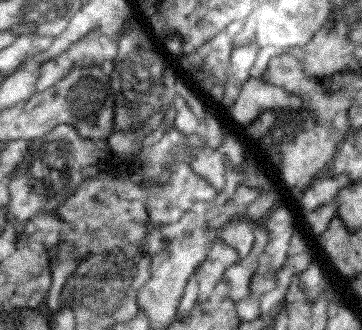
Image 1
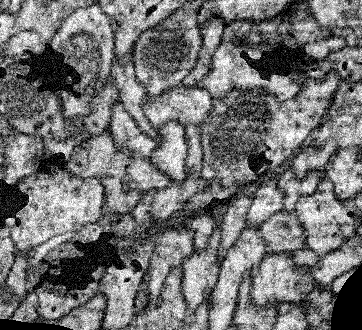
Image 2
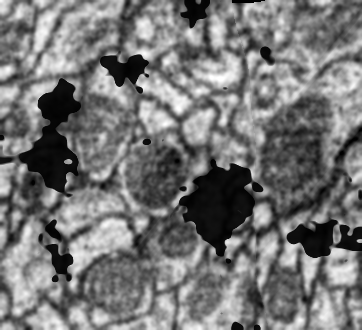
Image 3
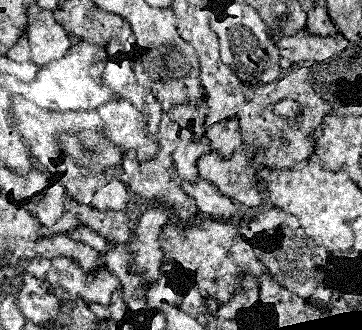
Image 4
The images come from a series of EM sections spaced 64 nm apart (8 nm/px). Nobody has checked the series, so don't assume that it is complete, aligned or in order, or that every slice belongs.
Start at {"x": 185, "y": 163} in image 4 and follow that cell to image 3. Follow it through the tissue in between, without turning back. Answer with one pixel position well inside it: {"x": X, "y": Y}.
{"x": 194, "y": 130}

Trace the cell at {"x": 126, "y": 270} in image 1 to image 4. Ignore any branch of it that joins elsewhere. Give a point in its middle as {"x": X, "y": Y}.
{"x": 292, "y": 259}

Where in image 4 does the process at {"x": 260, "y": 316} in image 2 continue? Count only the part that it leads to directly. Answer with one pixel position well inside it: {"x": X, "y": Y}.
{"x": 117, "y": 311}

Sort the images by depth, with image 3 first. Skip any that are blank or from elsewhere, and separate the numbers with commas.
3, 1, 2, 4

